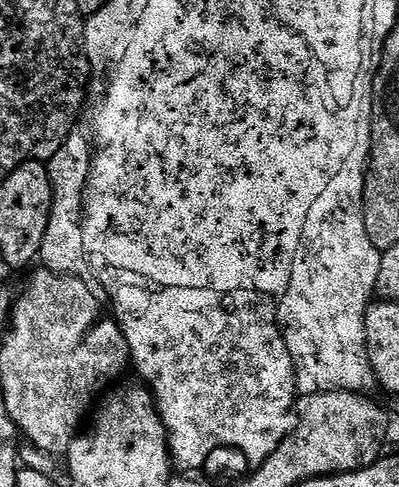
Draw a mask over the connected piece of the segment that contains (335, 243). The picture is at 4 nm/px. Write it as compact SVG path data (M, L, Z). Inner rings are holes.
M361 138L360 145L348 156L349 160L340 164L340 173L331 179L322 194L318 194L314 206L310 206L310 212L304 212L305 224L300 224L300 236L296 236L296 248L292 248L296 255L295 266L287 290L275 305L276 322L290 350L296 371L296 391L301 397L319 392L368 394L371 388L377 387L376 375L368 361L364 325L368 306L374 300L378 270L382 270L382 253L376 249L374 242L370 242L364 217L364 173L369 155L370 141Z

